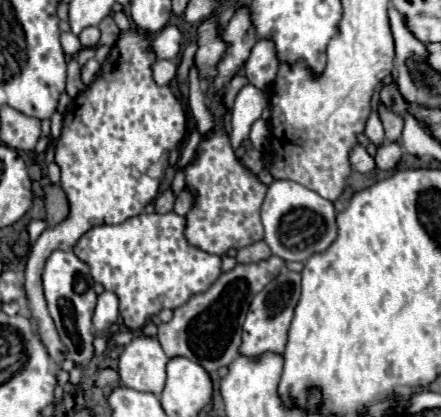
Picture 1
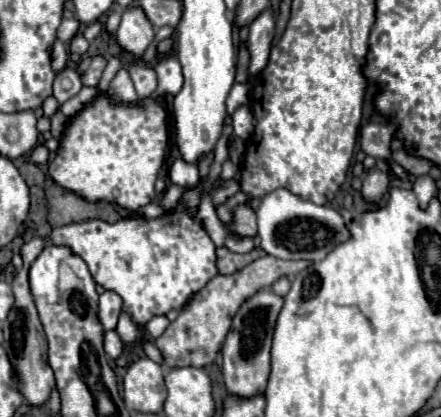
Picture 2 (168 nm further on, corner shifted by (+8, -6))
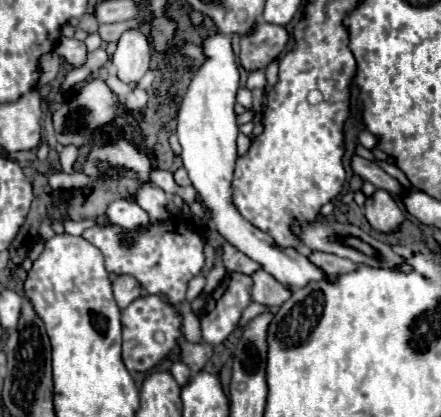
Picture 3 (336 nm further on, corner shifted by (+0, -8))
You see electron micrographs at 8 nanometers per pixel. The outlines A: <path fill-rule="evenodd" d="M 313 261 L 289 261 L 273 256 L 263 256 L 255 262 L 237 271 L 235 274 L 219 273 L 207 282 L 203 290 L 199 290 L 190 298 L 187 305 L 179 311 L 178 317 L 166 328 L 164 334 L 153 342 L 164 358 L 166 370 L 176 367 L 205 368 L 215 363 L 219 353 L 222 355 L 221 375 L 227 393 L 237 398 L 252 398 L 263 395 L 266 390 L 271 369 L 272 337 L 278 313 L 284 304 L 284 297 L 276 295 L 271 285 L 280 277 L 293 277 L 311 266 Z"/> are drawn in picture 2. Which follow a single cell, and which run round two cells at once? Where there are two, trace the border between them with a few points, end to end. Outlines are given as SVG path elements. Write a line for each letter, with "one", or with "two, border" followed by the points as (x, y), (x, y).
A: two, border (269, 288), (260, 288), (239, 306), (231, 319), (228, 333), (221, 345), (221, 352)

